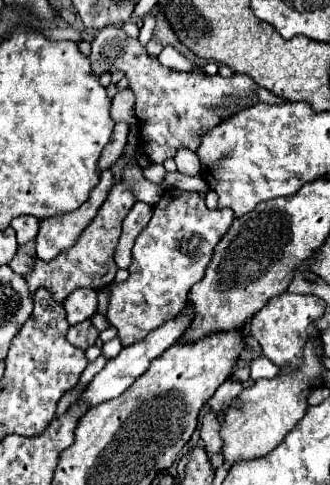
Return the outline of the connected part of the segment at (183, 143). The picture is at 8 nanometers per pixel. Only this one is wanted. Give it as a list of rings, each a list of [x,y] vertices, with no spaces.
[[[113,25],[101,29],[95,35],[91,41],[89,61],[95,75],[123,69],[136,99],[139,147],[153,163],[173,159],[181,147],[197,151],[201,135],[217,127],[219,121],[233,117],[237,111],[243,111],[255,103],[283,103],[281,97],[253,83],[249,75],[231,75],[225,79],[221,75],[205,75],[201,67],[193,67],[191,71],[167,69],[157,57],[147,53],[139,39],[127,37],[121,27]]]

